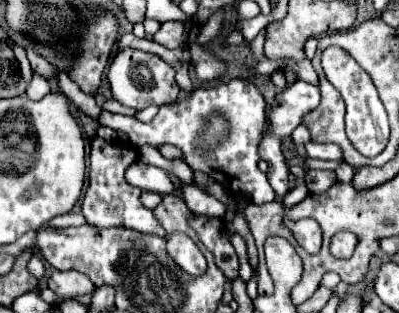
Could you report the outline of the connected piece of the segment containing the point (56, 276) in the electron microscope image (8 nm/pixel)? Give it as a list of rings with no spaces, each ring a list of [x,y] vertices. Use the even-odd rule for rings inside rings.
[[[67,270],[67,272],[53,272],[47,286],[61,296],[75,296],[75,294],[89,294],[95,290],[93,282],[77,272],[77,270]]]

